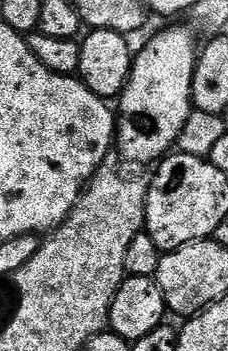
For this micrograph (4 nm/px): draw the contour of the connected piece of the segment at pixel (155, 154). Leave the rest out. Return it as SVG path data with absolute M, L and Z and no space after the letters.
M192 29L189 30L169 30L166 32L166 34L161 34L158 36L158 38L153 38L150 40L149 43L146 44L145 47L142 48L142 50L138 49L136 51L135 57L133 59L133 71L129 73L129 82L125 85L125 89L121 91L119 95L119 103L121 102L121 110L119 106L119 113L116 115L115 118L115 150L116 153L121 153L123 157L126 158L127 161L129 162L138 162L139 165L145 166L148 164L148 162L153 162L152 164L157 164L160 163L161 159L166 157L178 145L178 142L180 140L180 134L183 132L184 125L187 124L188 116L190 113L192 113L195 109L193 105L193 77L195 76L195 68L197 67L197 59L199 57L199 42L197 46L197 42L195 39L193 39L193 34L194 31Z

